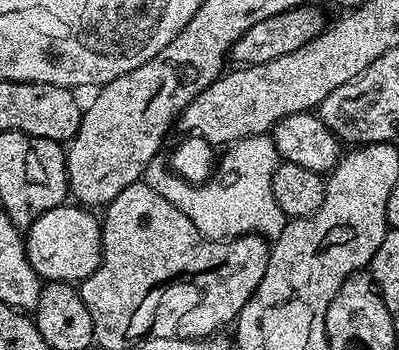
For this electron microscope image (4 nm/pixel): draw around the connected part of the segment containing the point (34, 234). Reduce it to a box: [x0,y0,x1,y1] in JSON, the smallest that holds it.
[24,204,104,284]

